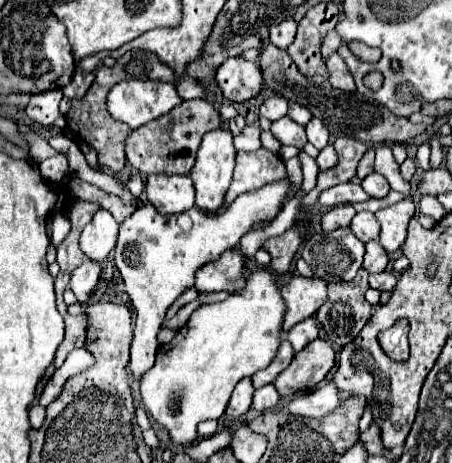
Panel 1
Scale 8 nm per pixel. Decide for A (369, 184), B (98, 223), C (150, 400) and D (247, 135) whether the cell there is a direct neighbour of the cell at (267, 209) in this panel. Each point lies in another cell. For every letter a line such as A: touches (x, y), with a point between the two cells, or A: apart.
A: apart
B: touches (116, 238)
C: touches (152, 366)
D: apart

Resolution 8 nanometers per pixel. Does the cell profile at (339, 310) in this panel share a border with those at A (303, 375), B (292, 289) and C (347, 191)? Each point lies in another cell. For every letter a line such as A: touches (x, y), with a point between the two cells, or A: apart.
A: touches (330, 344)
B: touches (325, 301)
C: apart

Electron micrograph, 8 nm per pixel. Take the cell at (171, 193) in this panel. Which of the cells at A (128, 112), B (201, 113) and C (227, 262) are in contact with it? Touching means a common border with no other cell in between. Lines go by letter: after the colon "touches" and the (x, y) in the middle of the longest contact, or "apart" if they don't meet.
A: apart
B: touches (168, 173)
C: apart

